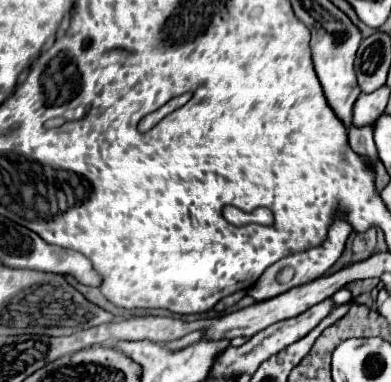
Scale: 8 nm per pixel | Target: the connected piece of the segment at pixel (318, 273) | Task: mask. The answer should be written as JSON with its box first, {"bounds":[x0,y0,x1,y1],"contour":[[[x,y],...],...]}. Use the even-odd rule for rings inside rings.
{"bounds":[249,223,349,301],"contour":[[[333,223],[333,227],[329,229],[329,239],[325,239],[325,243],[313,251],[303,251],[301,255],[289,255],[289,259],[281,259],[281,263],[275,263],[273,267],[265,269],[265,273],[261,275],[261,279],[249,289],[249,295],[255,299],[255,301],[263,301],[263,299],[271,299],[279,293],[285,293],[301,283],[307,283],[307,281],[313,281],[317,277],[323,277],[327,273],[327,269],[339,259],[339,255],[343,253],[343,247],[345,247],[345,241],[349,237],[349,225],[347,223]]]}

